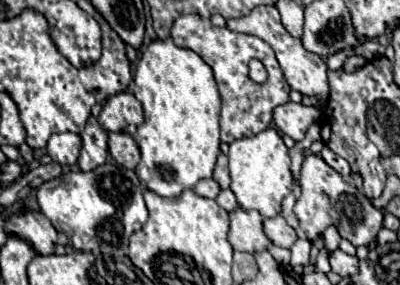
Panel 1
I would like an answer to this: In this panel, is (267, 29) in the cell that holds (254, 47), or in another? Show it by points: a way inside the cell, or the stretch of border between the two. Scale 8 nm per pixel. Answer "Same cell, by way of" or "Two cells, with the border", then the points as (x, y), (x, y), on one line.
Two cells, with the border (226, 27), (238, 33), (259, 37), (262, 41), (268, 43), (274, 50), (282, 73), (291, 89)

